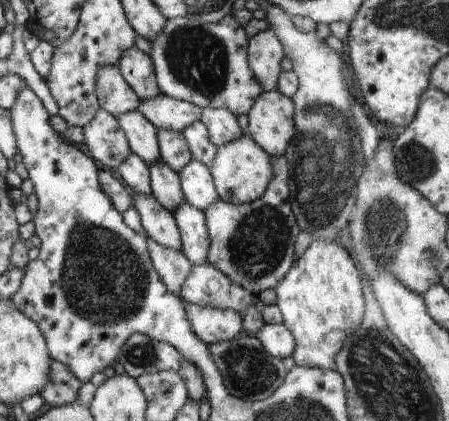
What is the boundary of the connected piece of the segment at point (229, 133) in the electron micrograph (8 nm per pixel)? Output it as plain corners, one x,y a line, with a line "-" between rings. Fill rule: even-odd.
201,108
201,110
201,121
206,125
210,142
215,147
230,144
242,136
237,117
228,109

